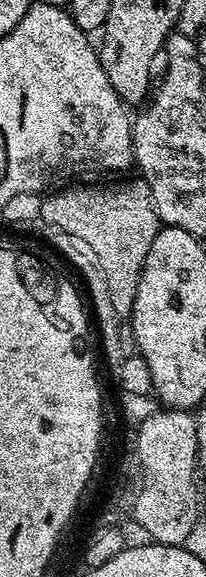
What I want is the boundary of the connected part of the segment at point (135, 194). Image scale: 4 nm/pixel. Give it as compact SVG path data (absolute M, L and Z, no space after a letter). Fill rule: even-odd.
M140 179L125 181L122 185L77 185L74 189L64 189L50 192L42 200L39 221L42 226L57 234L53 249L58 254L61 253L81 273L99 319L99 333L105 353L104 362L107 367L117 369L119 363L136 354L131 324L135 291L139 275L143 271L143 263L147 259L147 251L151 251L151 243L155 243L155 235L159 228L157 212L153 210L153 196L147 183Z

